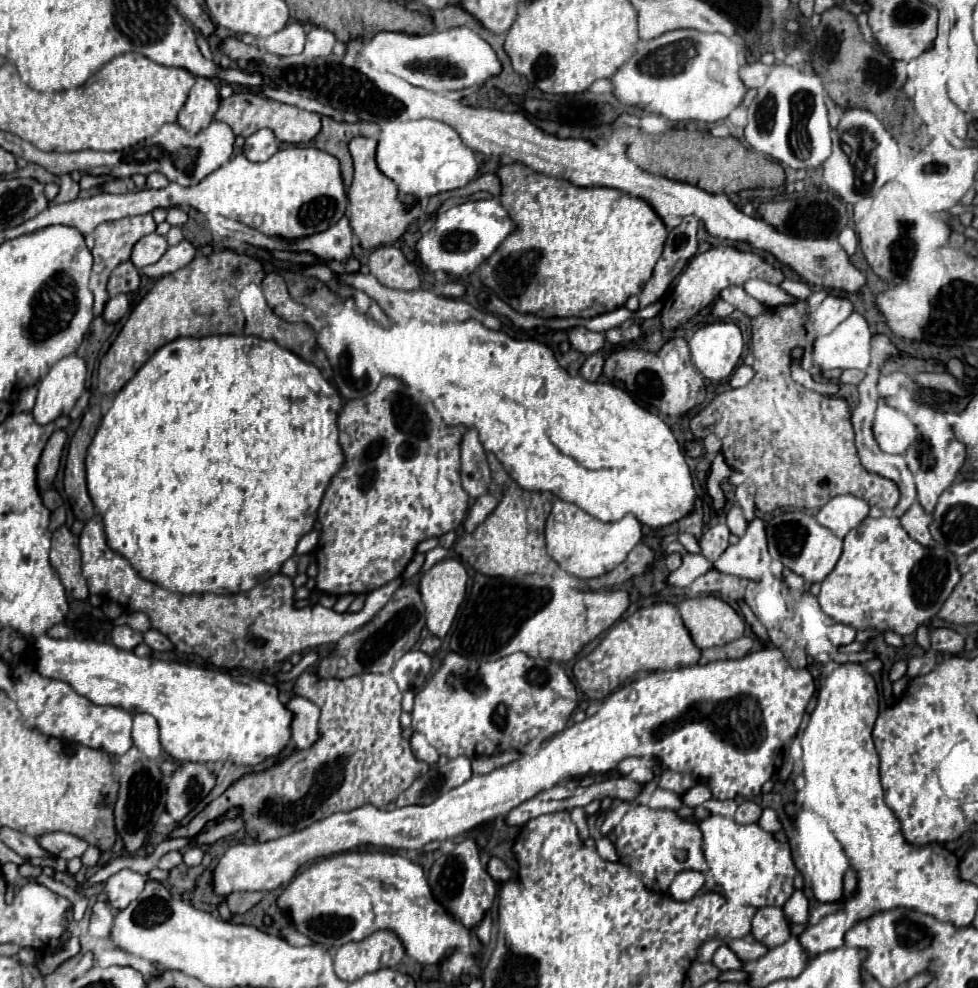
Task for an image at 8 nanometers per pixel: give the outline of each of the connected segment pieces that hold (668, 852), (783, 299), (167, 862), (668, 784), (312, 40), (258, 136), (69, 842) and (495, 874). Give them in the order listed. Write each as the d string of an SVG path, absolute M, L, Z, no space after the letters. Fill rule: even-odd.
M635 806L621 820L621 862L643 874L643 880L656 881L665 892L677 872L697 870L707 872L707 860L701 852L701 830L693 822L685 822L673 810L653 810L649 806ZM651 836L655 840L641 840ZM639 838L639 840L635 840Z
M747 280L743 284L743 290L765 306L779 306L779 304L789 304L789 300L795 300L785 290L781 290L779 286L773 286L765 280Z
M169 852L169 854L165 854L161 860L159 860L159 868L161 870L171 870L171 868L175 868L175 866L179 866L183 862L183 856L181 856L181 852Z
M663 772L661 774L661 782L659 782L659 786L661 788L669 788L669 790L675 790L677 794L683 794L689 786L693 786L693 782L691 782L691 778L687 778L687 776L681 776L681 784L679 784L679 774L675 774L675 772Z
M315 26L315 28L307 34L307 44L305 44L303 54L305 54L305 56L313 56L313 58L317 58L317 56L327 56L327 54L331 54L335 42L337 42L337 40L335 40L333 32Z
M267 128L251 134L247 140L245 140L245 146L243 146L243 154L251 160L251 162L265 162L269 160L275 152L279 150L279 140L275 138L275 134Z
M51 832L45 836L37 838L39 846L55 856L61 856L65 860L71 860L75 856L81 856L89 844L85 844L85 840L73 836L73 834L65 834L65 832Z
M491 858L491 860L489 860L487 872L489 872L489 876L491 876L495 882L505 882L505 880L509 880L509 878L513 876L513 872L511 872L501 860L497 860L497 858Z

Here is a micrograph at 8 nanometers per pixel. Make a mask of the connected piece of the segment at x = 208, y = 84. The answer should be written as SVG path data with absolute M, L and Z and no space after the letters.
M195 78L185 106L179 112L179 124L187 132L207 128L219 108L219 88L209 78Z

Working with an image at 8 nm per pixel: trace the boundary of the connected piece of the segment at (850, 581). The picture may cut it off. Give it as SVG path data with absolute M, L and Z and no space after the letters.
M895 516L881 518L865 518L857 528L853 528L843 538L843 554L831 574L821 582L819 604L825 614L829 614L835 622L849 624L855 630L877 628L879 632L893 630L901 636L913 634L919 624L927 624L937 614L937 576L939 576L939 608L953 592L959 582L957 560L947 548L925 548L915 542L899 524Z

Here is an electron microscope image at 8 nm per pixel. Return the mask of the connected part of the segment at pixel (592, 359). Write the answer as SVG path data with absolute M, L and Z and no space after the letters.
M591 354L591 356L587 356L587 360L583 362L579 374L581 374L585 380L589 380L589 382L597 382L597 380L601 378L601 372L603 372L603 362L605 362L605 360L603 360L601 354Z

